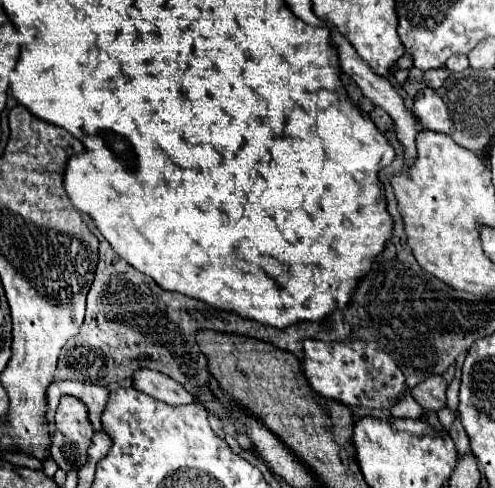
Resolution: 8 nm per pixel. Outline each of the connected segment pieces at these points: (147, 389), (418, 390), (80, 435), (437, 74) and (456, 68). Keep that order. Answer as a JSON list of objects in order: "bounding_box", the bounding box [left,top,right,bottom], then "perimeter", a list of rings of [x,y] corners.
[{"bounding_box":[133,368,195,406],"perimeter":[[[141,368],[135,372],[133,376],[135,380],[135,388],[157,398],[163,400],[171,406],[181,406],[181,404],[195,404],[195,396],[191,392],[187,392],[179,382],[175,382],[173,378],[157,372],[157,370],[149,370],[149,368]]]},{"bounding_box":[411,376,447,412],"perimeter":[[[431,376],[423,382],[419,382],[413,390],[411,396],[427,410],[437,412],[445,406],[445,390],[447,390],[447,382],[443,376]]]},{"bounding_box":[51,398,93,472],"perimeter":[[[61,398],[55,412],[55,434],[51,440],[51,456],[65,472],[79,470],[87,462],[93,426],[89,412],[79,398]]]},{"bounding_box":[423,68,449,88],"perimeter":[[[439,68],[439,70],[427,70],[423,80],[425,80],[425,84],[427,84],[429,88],[441,88],[447,76],[449,76],[449,72],[447,72],[445,68]]]},{"bounding_box":[447,54,469,72],"perimeter":[[[465,54],[451,56],[449,62],[447,62],[447,70],[449,72],[463,72],[465,68],[469,68],[469,62],[467,62],[467,56]]]}]

